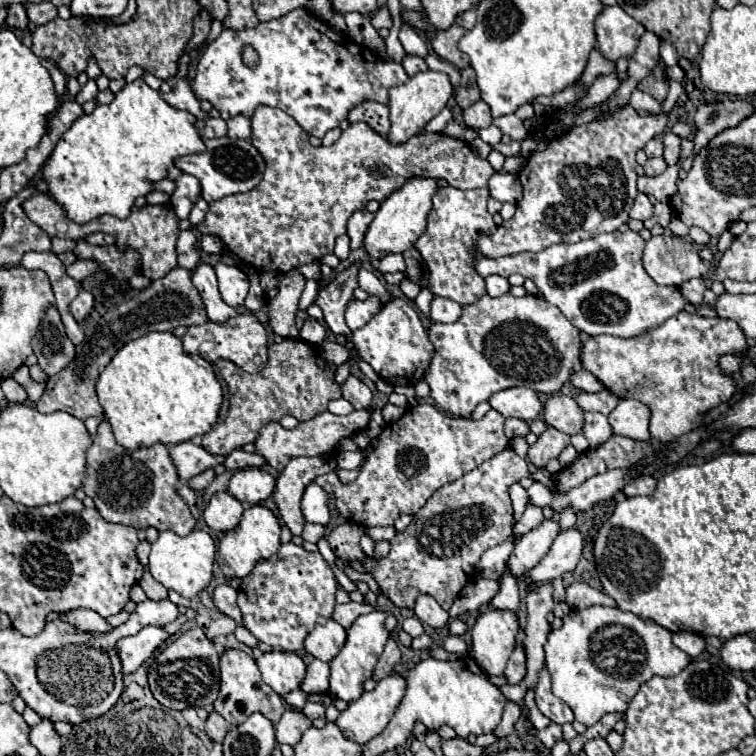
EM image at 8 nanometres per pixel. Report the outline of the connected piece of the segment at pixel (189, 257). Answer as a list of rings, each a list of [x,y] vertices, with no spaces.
[[[183,230],[179,234],[177,242],[177,254],[179,254],[179,266],[185,270],[193,270],[199,262],[199,240],[193,230]]]

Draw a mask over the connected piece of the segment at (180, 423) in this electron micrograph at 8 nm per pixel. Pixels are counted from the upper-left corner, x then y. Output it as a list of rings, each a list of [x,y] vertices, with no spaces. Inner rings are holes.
[[[149,332],[127,342],[105,366],[95,390],[117,444],[127,450],[203,436],[217,422],[223,402],[213,366],[197,354],[185,354],[181,340],[171,332]]]

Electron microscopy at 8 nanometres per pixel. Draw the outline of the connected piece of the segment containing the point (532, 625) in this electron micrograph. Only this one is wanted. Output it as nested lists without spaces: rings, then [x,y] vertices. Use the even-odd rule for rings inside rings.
[[[545,584],[539,586],[535,592],[527,594],[527,626],[523,646],[527,652],[527,674],[525,678],[513,686],[501,686],[501,692],[507,700],[515,702],[517,706],[525,706],[525,692],[537,686],[537,674],[543,668],[543,644],[547,642],[547,634],[551,632],[551,624],[547,622],[547,614],[553,610],[553,586]]]

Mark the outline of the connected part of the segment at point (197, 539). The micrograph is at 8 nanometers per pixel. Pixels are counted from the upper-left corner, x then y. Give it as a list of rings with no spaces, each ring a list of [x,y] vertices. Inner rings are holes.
[[[193,530],[187,536],[177,536],[175,532],[159,532],[159,538],[151,544],[149,572],[165,588],[179,592],[183,598],[195,598],[211,580],[211,570],[215,562],[215,542],[203,530]]]

